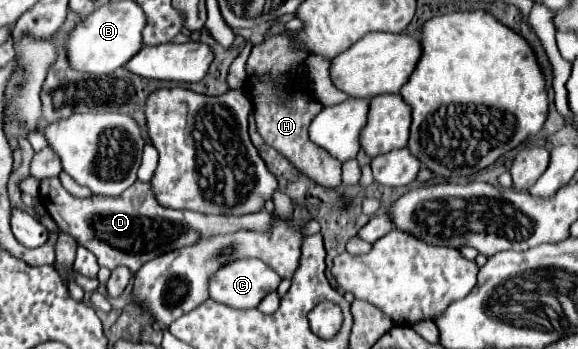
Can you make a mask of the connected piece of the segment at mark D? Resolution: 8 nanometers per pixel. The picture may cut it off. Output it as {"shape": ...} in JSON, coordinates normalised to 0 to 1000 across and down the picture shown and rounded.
{"shape":[[[73,510],[69,516],[69,573],[83,613],[100,642],[100,659],[121,670],[138,705],[166,722],[208,722],[221,716],[221,768],[235,779],[242,762],[263,739],[287,728],[291,716],[308,716],[336,705],[353,682],[374,670],[401,670],[415,659],[464,665],[474,630],[471,607],[443,607],[429,619],[363,619],[329,602],[301,602],[273,585],[263,533],[256,521],[235,516],[211,562],[159,562],[159,567],[128,567],[118,556],[104,510]]]}

